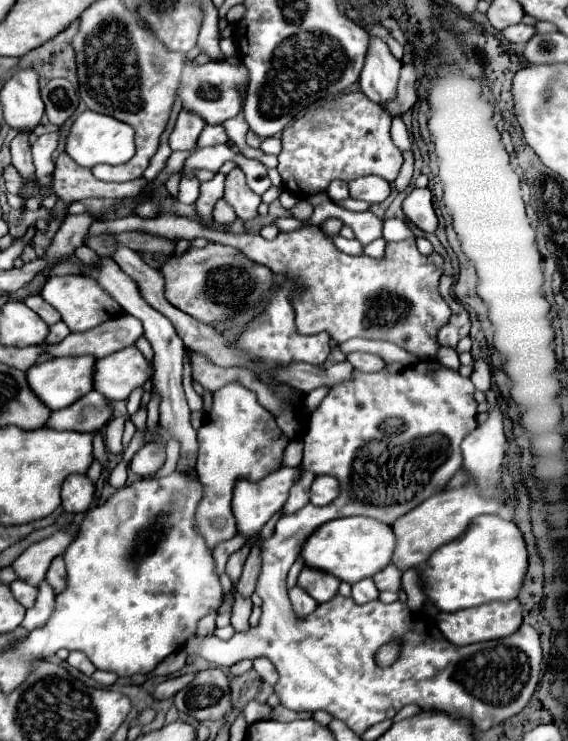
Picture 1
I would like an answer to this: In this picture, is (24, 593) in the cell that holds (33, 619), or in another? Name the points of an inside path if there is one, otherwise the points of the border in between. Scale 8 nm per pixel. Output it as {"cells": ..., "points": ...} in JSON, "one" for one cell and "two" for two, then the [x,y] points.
{"cells":"two","points":[[26,610],[33,607],[35,601],[37,600],[37,586]]}

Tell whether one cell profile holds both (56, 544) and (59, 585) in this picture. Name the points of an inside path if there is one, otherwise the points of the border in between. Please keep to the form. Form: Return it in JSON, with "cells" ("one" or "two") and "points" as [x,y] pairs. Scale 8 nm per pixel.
{"cells":"two","points":[[45,580],[46,572],[49,570],[51,561],[53,561],[53,559],[58,558],[58,556],[63,556]]}

